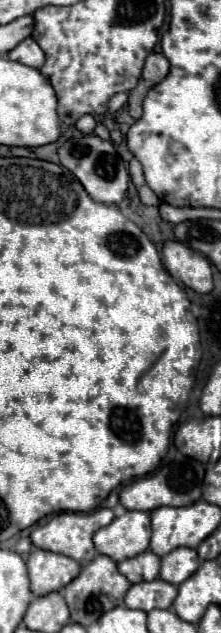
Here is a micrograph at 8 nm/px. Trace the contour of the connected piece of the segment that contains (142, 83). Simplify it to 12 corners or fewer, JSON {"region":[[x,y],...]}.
{"region":[[151,52],[139,84],[129,92],[129,114],[141,116],[145,94],[169,74],[169,60]]}

